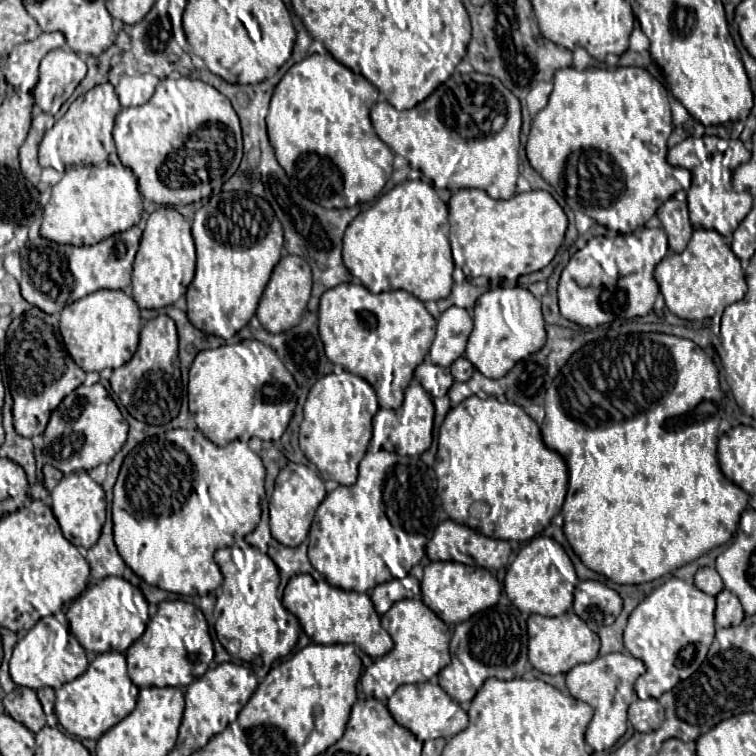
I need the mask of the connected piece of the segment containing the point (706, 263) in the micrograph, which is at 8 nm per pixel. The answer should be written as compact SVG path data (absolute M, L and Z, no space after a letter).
M695 229L683 253L669 253L655 267L655 279L669 311L689 321L701 321L715 313L723 313L727 305L743 299L747 291L741 261L731 251L725 237L715 229Z

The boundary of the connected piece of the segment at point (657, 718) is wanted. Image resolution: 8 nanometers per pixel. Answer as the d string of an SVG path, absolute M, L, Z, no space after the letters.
M635 699L629 707L629 721L635 727L635 731L651 733L663 723L663 711L657 699Z

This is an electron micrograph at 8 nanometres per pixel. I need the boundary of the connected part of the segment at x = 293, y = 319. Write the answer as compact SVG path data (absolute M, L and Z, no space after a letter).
M285 255L273 269L273 275L263 291L263 297L257 307L257 317L261 325L271 333L283 333L295 327L301 321L301 315L307 307L311 295L311 267L305 259L297 255Z

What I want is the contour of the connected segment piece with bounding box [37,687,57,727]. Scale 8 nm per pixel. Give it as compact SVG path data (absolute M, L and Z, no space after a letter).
M43 687L43 689L37 689L37 697L43 707L45 707L45 713L47 713L47 719L49 719L49 725L55 727L57 725L57 719L55 719L54 702L55 693L51 687Z

